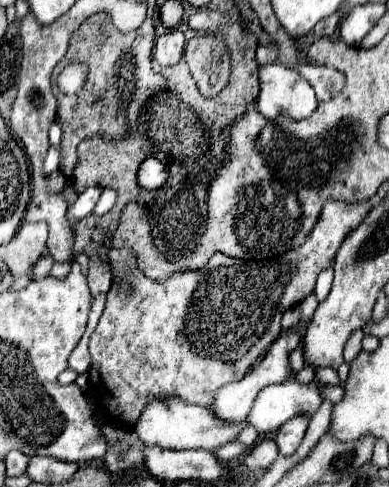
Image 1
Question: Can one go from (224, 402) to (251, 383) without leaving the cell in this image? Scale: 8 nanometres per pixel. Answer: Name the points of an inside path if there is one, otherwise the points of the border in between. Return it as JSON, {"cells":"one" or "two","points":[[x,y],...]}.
{"cells":"one","points":[[237,393]]}

